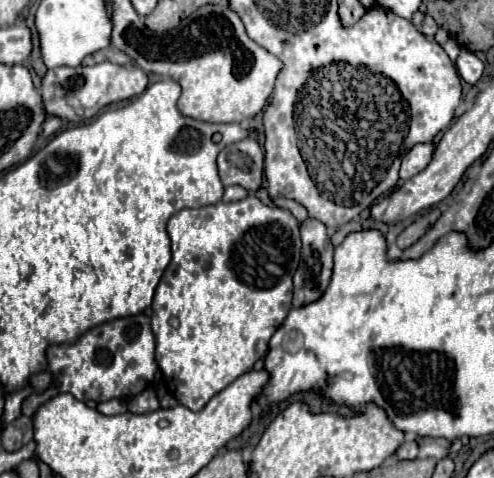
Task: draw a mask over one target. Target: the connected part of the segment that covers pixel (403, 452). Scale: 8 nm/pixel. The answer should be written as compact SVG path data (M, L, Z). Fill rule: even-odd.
M407 434L405 436L405 442L397 448L397 452L395 452L395 456L397 456L397 460L415 460L417 458L417 442L415 442L415 438L417 436L411 436L411 434Z

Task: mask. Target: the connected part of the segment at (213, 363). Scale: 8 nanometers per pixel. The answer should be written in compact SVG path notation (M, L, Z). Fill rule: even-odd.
M249 194L239 202L217 202L203 208L185 208L167 222L173 260L167 266L155 296L151 326L157 338L157 364L165 374L169 394L183 406L201 410L215 394L249 372L263 356L273 332L291 308L291 276L295 274L301 238L299 224L289 210L265 206Z

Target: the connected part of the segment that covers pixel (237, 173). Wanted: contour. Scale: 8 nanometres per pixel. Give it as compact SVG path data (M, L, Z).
M255 138L225 146L217 156L217 168L225 186L239 184L249 192L263 186L263 150Z

